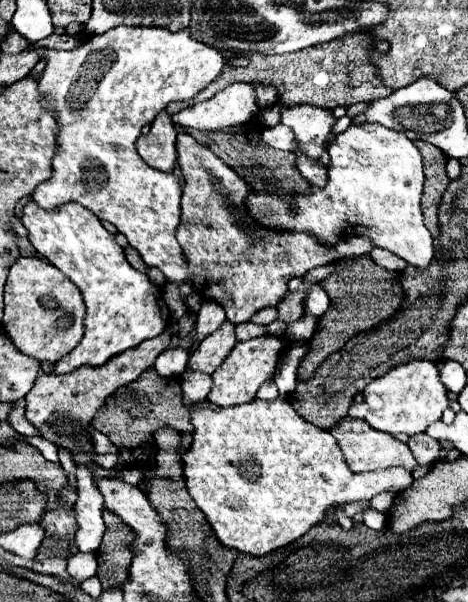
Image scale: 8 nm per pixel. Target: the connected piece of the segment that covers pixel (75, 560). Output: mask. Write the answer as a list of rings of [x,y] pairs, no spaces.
[[[72,553],[68,557],[68,573],[74,581],[84,581],[96,575],[96,557],[94,553]]]

